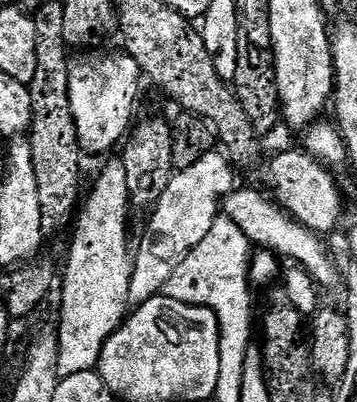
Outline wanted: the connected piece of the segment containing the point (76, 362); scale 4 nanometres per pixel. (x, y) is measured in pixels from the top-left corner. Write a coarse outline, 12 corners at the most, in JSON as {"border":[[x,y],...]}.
{"border":[[126,167],[101,171],[62,269],[57,378],[125,320]]}

